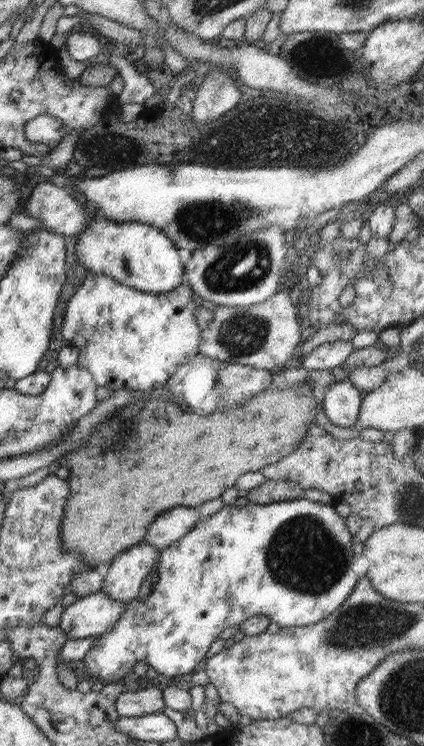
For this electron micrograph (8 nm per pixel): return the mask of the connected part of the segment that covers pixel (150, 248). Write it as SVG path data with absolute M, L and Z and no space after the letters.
M98 212L88 220L86 232L75 238L76 261L88 269L88 274L106 275L150 294L170 292L185 282L180 249L158 228L140 222L116 222Z

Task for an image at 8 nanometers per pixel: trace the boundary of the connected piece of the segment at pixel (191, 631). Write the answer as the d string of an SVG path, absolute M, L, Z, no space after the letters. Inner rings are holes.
M297 499L287 502L274 502L273 504L254 504L249 503L246 506L224 505L220 512L202 517L195 525L194 530L188 532L178 543L168 546L160 550L160 558L156 571L158 581L151 589L149 596L140 602L133 600L127 604L127 610L122 613L120 620L114 622L114 626L110 630L106 630L104 634L96 636L96 644L90 648L90 652L80 658L84 664L88 676L92 676L92 681L101 681L103 683L114 683L124 680L128 672L132 672L136 662L146 662L150 668L154 668L156 672L164 674L164 676L183 678L188 677L192 672L198 670L204 663L206 652L208 652L210 644L216 640L221 632L228 626L239 625L241 622L252 616L268 616L271 622L276 622L280 627L288 626L310 626L316 624L320 620L324 620L326 616L332 615L337 609L340 609L354 592L358 577L356 571L360 567L354 561L352 555L352 540L356 538L350 534L347 528L345 518L335 510L335 503L328 505L321 502L311 502L310 500Z

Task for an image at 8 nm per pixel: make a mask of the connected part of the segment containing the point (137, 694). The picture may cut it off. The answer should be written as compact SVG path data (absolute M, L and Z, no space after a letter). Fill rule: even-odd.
M156 686L138 688L135 692L124 691L116 698L116 711L124 718L146 716L146 714L162 713L167 707L163 700L163 692Z

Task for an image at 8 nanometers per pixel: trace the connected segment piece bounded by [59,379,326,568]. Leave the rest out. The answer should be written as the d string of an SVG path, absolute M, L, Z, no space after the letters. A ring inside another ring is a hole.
M310 379L285 390L273 385L252 395L242 405L228 407L228 410L216 412L214 416L198 416L198 414L180 410L178 422L170 422L172 416L164 414L166 410L178 410L178 406L174 402L160 400L159 395L152 397L148 395L144 397L144 400L134 400L120 407L110 417L102 420L98 429L88 435L82 445L66 451L59 459L61 467L68 468L70 471L70 478L67 481L70 495L61 525L62 549L82 553L84 561L92 568L107 567L112 562L113 556L118 556L122 551L145 541L146 530L150 522L160 512L176 508L176 506L188 506L190 509L201 508L204 502L221 498L222 492L226 488L232 488L242 474L261 472L293 454L294 450L300 446L302 438L306 436L308 426L314 422L325 390L326 386L318 388Z

